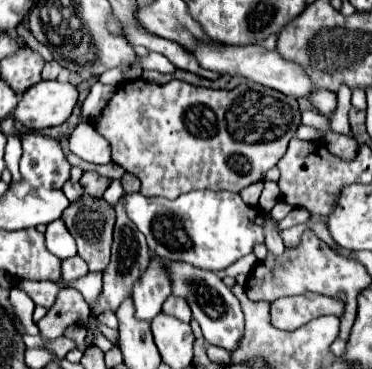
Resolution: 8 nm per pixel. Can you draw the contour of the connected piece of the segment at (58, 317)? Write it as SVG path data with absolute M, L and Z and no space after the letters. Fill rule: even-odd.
M65 287L59 291L55 303L47 311L47 315L37 323L41 335L47 339L57 339L65 333L69 325L75 325L79 319L87 319L91 309L83 296L72 287Z

